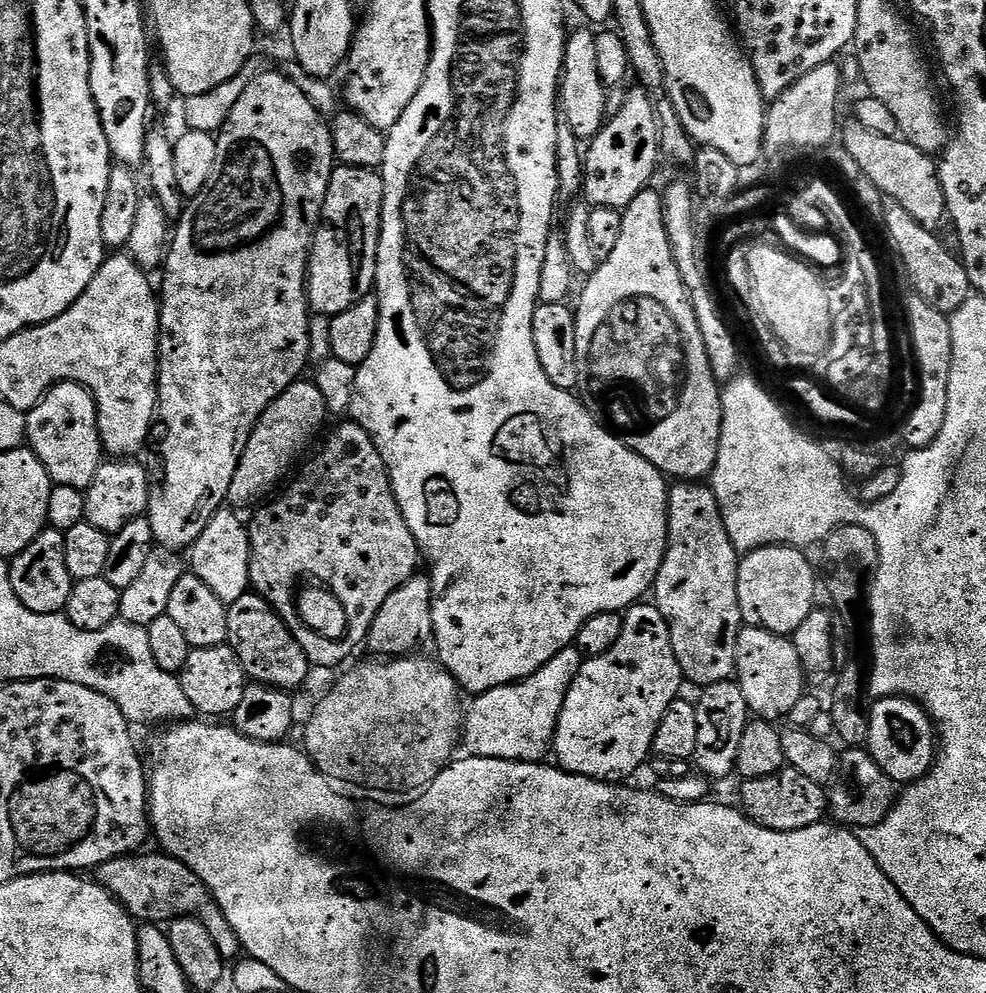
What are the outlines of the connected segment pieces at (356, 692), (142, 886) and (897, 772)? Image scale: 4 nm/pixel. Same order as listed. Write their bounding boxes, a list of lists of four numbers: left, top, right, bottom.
[[302,654,462,794],[94,854,242,962],[866,696,938,786]]

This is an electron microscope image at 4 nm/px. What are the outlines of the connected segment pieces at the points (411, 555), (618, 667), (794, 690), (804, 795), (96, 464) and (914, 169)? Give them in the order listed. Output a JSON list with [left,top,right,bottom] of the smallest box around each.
[[248,423,422,670],[552,602,686,784],[736,627,806,722],[740,767,828,832],[26,382,105,490],[842,122,945,230]]

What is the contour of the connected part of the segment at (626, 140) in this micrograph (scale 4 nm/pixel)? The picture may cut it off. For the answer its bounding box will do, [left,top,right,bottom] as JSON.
[582,86,662,210]

